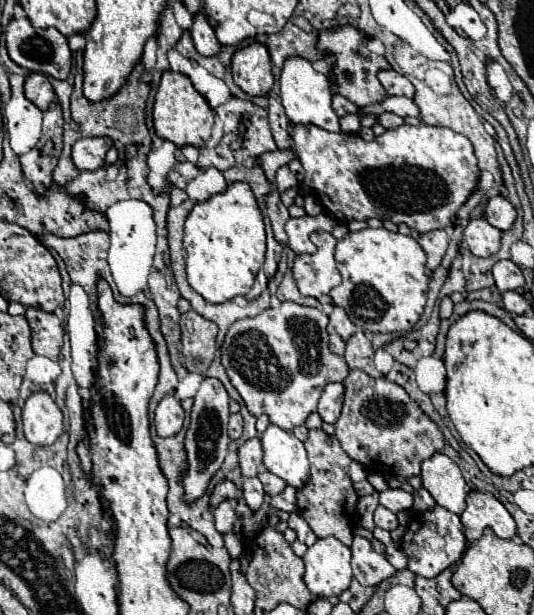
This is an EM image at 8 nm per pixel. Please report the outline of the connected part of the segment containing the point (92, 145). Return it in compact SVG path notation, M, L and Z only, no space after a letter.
M80 138L72 146L72 162L78 170L98 170L112 142L108 138Z

